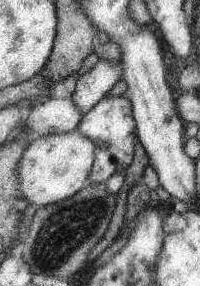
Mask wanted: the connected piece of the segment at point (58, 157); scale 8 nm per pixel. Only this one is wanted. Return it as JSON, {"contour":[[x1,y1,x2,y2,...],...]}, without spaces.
{"contour":[[76,129,60,134,37,136,25,146,17,164,18,186,21,196,29,204,46,206,73,195,88,183,91,163,95,159,94,143]]}

